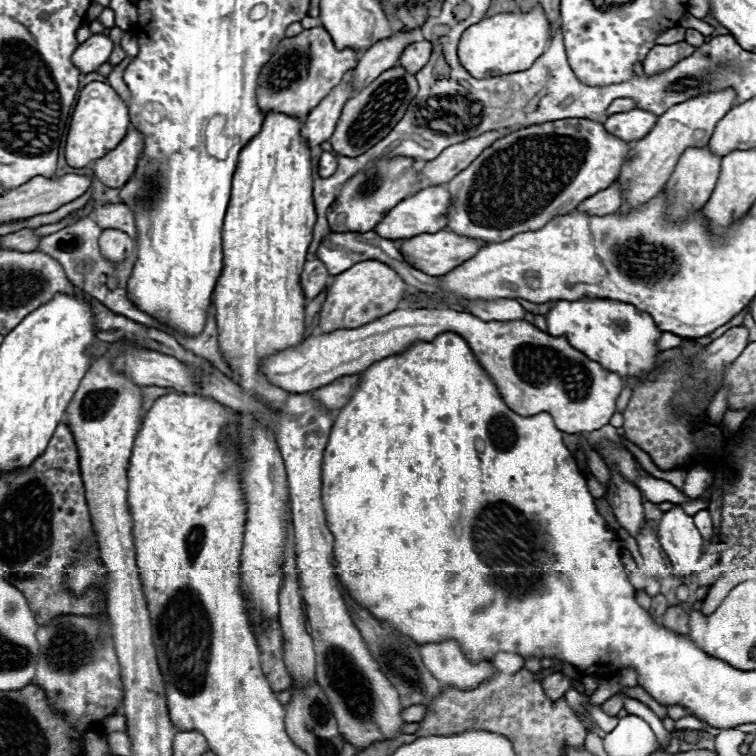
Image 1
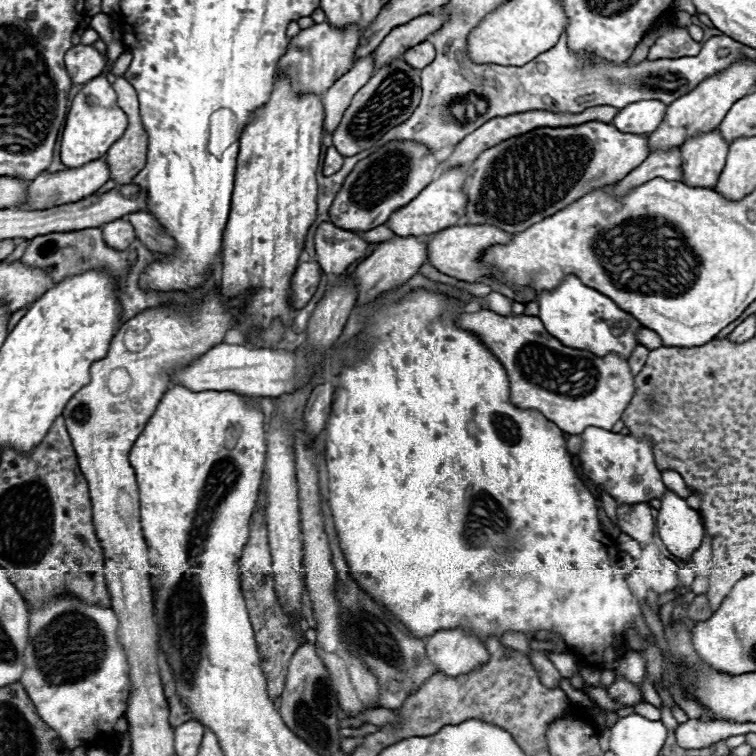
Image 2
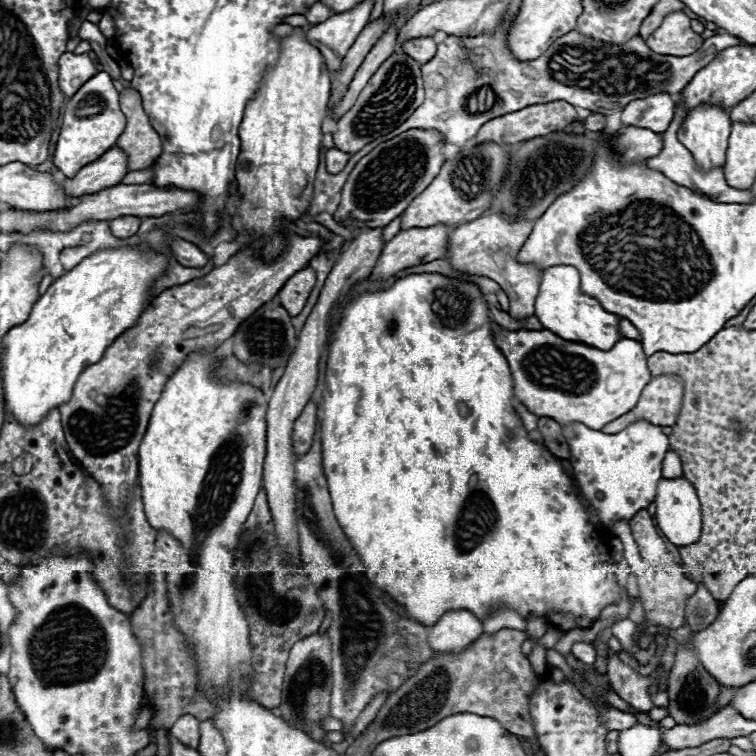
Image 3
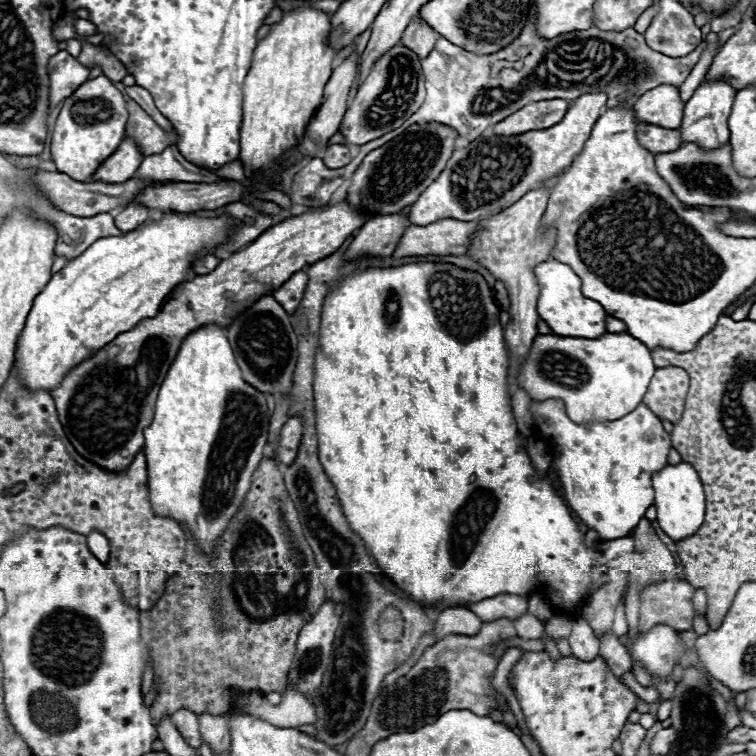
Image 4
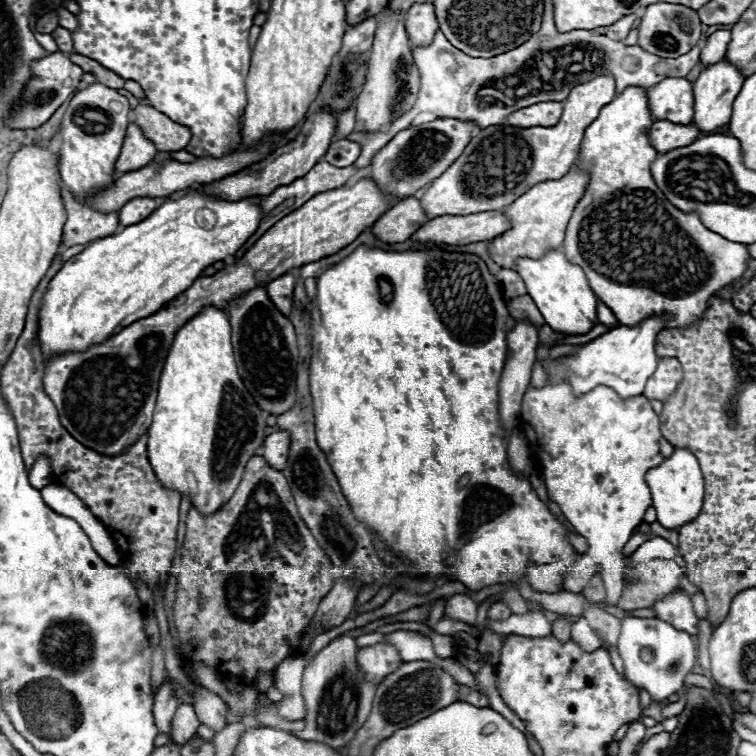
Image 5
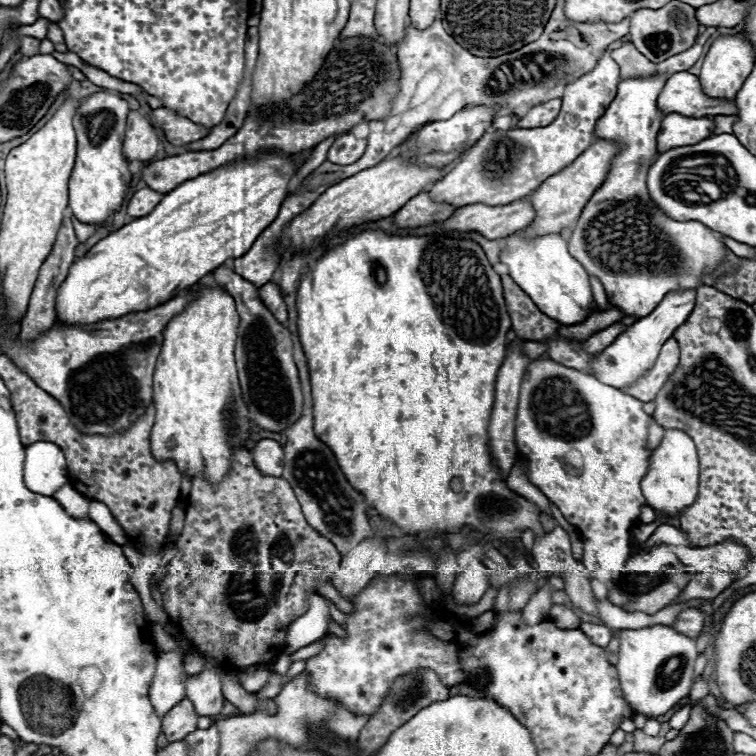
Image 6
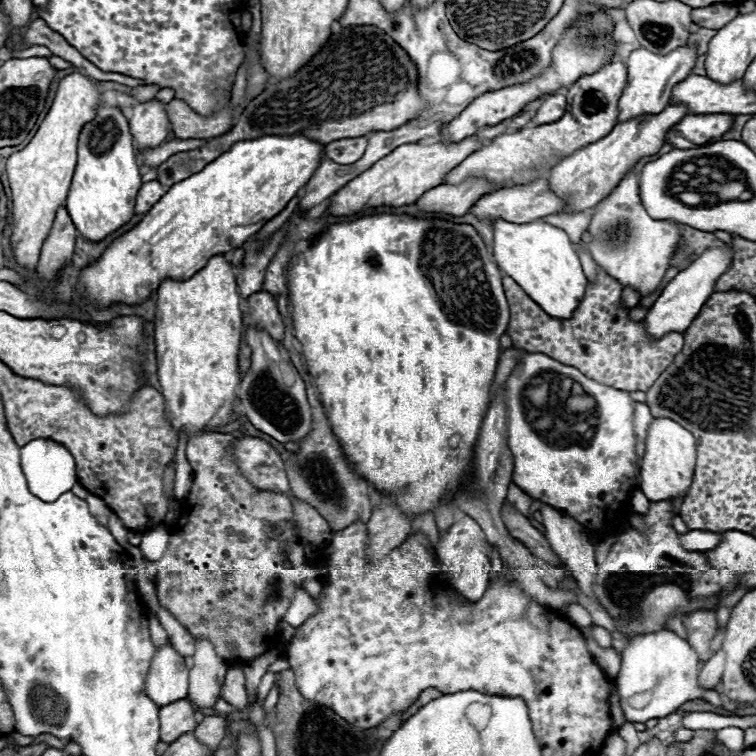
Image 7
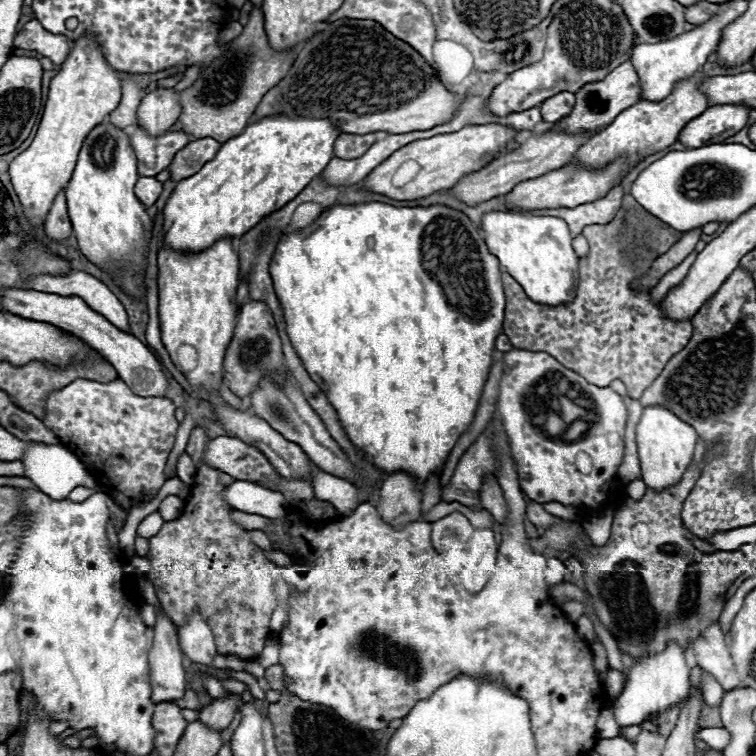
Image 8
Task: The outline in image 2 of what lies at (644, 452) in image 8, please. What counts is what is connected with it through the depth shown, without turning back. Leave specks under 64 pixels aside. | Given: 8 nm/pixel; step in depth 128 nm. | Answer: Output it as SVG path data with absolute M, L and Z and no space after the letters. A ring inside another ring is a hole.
M668 490L658 510L656 526L664 546L682 562L690 562L692 554L700 548L704 526L700 514L692 510L684 498Z

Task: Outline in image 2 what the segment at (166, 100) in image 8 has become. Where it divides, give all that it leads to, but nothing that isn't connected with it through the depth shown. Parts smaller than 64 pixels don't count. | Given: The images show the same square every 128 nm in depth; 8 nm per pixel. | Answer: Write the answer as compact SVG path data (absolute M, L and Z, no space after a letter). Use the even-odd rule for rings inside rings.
M98 158L86 166L80 168L70 168L62 172L46 172L28 182L26 188L26 200L18 206L20 210L48 210L52 206L60 206L60 202L78 202L80 198L86 198L94 194L104 182L110 180L110 170L106 164L106 158Z

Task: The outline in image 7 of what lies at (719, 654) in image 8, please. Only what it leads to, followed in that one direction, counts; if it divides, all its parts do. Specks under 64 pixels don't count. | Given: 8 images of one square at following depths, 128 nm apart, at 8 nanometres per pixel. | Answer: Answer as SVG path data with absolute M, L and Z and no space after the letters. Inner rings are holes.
M712 610L692 612L684 618L684 628L688 632L690 646L698 652L700 660L706 662L710 658L710 640L716 634L716 616Z

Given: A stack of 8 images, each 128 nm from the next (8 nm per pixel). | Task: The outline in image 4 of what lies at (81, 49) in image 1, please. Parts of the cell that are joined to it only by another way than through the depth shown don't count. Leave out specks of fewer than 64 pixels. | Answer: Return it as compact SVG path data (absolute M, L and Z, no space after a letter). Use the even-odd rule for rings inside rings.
M60 50L56 56L50 58L48 62L50 68L50 102L56 106L76 86L82 86L90 78L90 68L82 66L74 56L70 56L66 50Z

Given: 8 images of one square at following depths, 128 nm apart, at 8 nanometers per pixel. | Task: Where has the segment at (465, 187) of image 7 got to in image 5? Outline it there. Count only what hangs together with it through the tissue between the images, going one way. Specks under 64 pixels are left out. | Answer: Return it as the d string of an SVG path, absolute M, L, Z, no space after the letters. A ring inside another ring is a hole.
M406 198L394 204L372 224L372 234L386 244L398 244L408 240L416 232L416 226L426 220L428 218L420 202L416 198Z

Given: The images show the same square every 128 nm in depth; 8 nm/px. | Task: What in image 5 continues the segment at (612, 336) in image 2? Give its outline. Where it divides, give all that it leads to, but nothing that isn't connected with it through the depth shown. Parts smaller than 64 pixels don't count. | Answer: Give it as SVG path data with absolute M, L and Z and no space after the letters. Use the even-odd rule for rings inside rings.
M550 250L540 260L520 258L516 262L516 272L522 276L528 288L528 294L532 296L534 304L538 306L546 324L552 326L552 330L568 336L576 336L576 334L590 332L598 324L598 318L596 318L598 298L592 294L580 266L570 264L560 250Z

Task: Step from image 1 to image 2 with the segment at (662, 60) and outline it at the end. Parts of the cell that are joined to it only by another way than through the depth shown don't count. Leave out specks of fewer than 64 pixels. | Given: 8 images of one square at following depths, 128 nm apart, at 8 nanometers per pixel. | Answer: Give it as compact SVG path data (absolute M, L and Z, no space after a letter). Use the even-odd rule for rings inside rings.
M672 26L664 36L660 36L648 52L648 60L660 58L682 58L682 56L696 56L700 52L700 44L694 42L686 28Z

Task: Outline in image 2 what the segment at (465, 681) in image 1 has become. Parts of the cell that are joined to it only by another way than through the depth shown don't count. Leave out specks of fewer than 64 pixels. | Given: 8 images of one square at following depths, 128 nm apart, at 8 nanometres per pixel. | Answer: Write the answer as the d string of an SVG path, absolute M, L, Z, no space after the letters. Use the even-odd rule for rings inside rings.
M440 630L426 640L426 656L444 676L460 676L480 670L490 654L464 630Z

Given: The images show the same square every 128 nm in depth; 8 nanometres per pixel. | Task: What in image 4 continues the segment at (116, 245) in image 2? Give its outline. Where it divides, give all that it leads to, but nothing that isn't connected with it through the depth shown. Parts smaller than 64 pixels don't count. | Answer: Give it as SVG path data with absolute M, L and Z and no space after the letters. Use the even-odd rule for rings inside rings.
M126 206L122 212L114 216L116 226L124 230L136 230L136 226L142 226L150 218L150 210L144 206Z

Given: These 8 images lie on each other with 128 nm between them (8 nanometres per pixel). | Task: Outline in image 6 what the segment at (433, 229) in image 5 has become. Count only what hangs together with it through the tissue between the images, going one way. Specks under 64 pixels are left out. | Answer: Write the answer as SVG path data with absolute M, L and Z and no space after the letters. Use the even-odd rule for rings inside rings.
M526 198L510 202L506 206L472 204L458 208L442 228L448 232L480 232L488 240L506 238L518 230L524 230L532 222L534 210Z

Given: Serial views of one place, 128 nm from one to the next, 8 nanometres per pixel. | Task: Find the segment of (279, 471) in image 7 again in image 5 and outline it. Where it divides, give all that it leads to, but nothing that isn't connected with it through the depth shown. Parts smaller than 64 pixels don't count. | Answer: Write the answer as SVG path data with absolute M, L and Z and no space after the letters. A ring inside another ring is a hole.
M278 430L274 434L270 434L260 450L260 454L264 458L268 458L268 462L272 462L272 466L276 466L278 470L282 470L286 466L288 460L288 452L290 452L290 434L288 430Z

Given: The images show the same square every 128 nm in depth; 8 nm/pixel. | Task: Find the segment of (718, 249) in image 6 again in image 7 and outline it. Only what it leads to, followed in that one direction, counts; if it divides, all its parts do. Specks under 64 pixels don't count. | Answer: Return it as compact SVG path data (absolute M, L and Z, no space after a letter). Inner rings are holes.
M680 46L680 50L672 50L670 54L648 54L648 50L634 50L626 62L628 78L624 92L620 96L620 116L618 122L628 122L640 116L660 114L670 104L670 92L680 78L686 78L696 64L696 46ZM634 168L626 172L620 184L608 194L602 202L596 204L594 216L586 228L592 236L590 242L580 242L580 246L592 256L592 260L614 280L622 286L630 286L642 298L654 294L666 270L670 268L670 260L676 250L684 244L682 238L682 224L672 220L654 220L648 216L642 200L640 200L640 186L638 174Z

